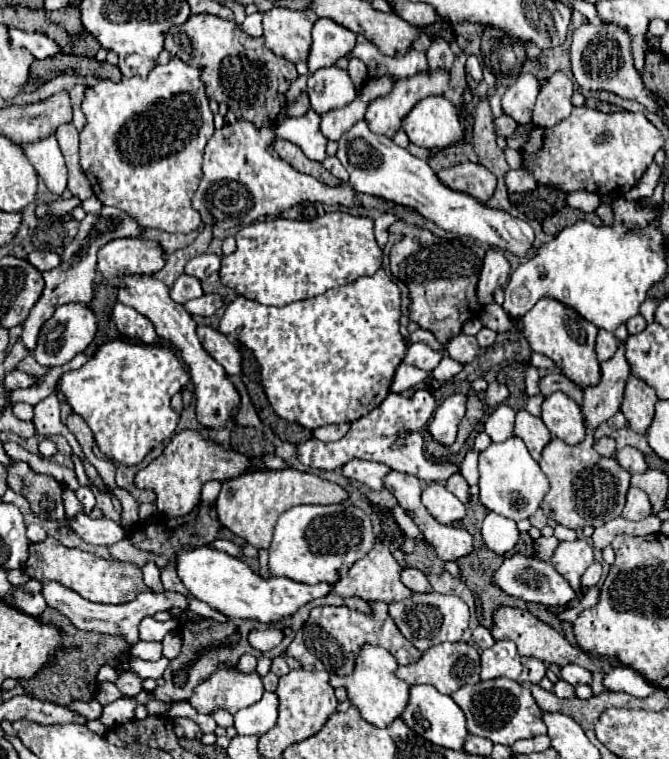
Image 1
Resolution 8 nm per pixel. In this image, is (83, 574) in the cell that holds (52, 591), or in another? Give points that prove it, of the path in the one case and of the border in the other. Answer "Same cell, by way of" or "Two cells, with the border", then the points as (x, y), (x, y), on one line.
Two cells, with the border (41, 583), (49, 581), (59, 582), (62, 586), (77, 592), (82, 598), (95, 603), (118, 605), (131, 601)

